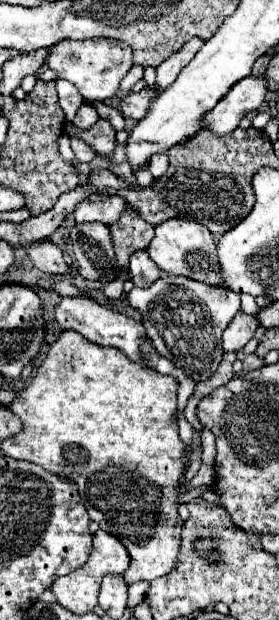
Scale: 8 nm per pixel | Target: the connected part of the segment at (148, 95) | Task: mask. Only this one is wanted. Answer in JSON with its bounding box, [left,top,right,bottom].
[119,87,159,121]

